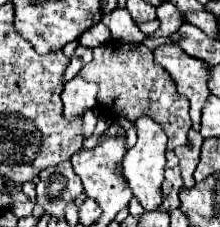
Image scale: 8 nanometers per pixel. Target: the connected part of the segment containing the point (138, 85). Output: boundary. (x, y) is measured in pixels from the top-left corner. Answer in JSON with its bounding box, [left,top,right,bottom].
[79,40,191,150]

